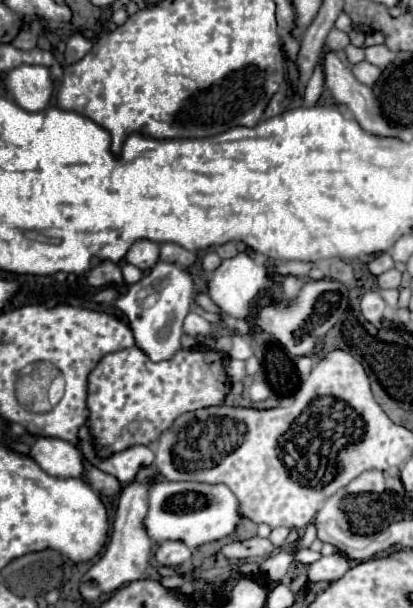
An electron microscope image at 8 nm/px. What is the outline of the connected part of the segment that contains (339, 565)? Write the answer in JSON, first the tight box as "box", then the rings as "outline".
{"box":[307,552,351,582],"outline":[[[335,552],[331,556],[323,556],[317,562],[309,564],[307,566],[307,578],[311,582],[321,582],[321,580],[333,582],[333,580],[339,580],[349,568],[351,568],[349,560],[341,552]]]}

